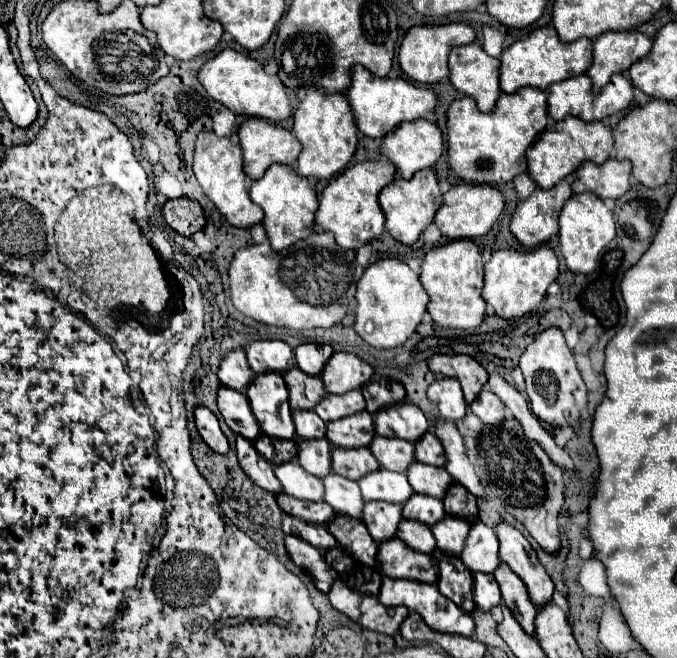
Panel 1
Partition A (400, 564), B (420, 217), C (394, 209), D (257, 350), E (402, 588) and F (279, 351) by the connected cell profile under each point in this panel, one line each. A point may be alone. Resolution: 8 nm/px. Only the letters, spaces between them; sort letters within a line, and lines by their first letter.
A
B C
D F
E

